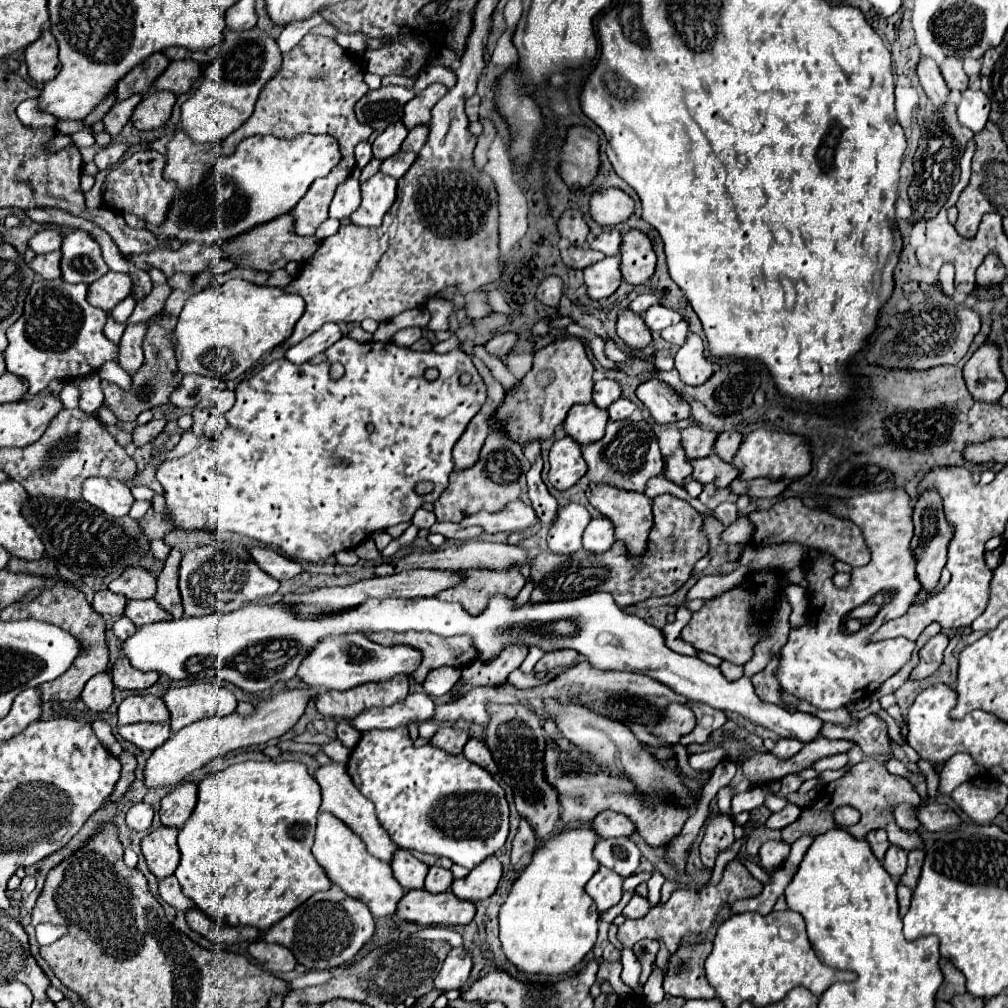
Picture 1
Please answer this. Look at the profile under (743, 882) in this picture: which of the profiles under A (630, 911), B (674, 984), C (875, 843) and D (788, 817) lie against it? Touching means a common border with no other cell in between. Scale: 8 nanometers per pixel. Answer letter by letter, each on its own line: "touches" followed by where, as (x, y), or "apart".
A: touches (639, 917)
B: touches (677, 948)
C: apart
D: apart

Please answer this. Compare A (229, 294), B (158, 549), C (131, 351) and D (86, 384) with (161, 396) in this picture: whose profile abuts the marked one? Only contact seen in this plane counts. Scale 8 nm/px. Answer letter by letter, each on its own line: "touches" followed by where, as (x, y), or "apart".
A: touches (174, 348)
B: apart
C: touches (142, 347)
D: touches (103, 394)

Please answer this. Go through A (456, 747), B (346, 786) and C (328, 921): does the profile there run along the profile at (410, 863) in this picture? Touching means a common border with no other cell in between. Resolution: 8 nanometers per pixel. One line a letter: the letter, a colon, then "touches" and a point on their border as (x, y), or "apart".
A: apart
B: touches (393, 856)
C: apart

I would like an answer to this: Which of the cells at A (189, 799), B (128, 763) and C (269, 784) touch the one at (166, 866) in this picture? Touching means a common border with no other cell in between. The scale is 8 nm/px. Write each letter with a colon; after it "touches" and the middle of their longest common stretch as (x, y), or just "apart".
A: touches (171, 826)
B: apart
C: touches (179, 851)

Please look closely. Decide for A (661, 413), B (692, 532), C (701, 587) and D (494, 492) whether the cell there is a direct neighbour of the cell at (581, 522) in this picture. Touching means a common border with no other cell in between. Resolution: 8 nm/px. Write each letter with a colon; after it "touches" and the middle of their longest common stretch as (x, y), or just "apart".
A: apart
B: touches (564, 554)
C: apart
D: apart

